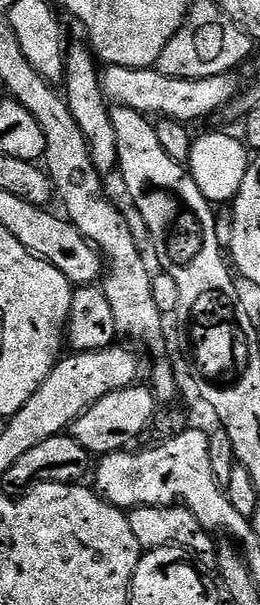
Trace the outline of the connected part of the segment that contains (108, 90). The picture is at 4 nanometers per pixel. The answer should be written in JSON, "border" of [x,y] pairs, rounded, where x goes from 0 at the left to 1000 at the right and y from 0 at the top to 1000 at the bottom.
{"border":[[[427,106],[388,114],[392,154],[412,167],[473,179],[554,185],[581,195],[677,198],[688,205],[742,207],[742,198],[777,198],[819,185],[865,180],[919,157],[912,124],[865,119],[800,129],[662,129],[588,112],[481,112]]]}

